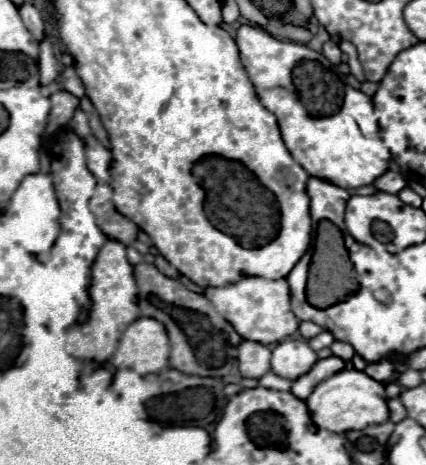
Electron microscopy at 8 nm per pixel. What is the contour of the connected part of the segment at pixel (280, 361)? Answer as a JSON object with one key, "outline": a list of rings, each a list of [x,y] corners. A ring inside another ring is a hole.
{"outline":[[[286,339],[272,349],[272,371],[280,377],[296,381],[308,373],[318,361],[316,351],[304,339]]]}

